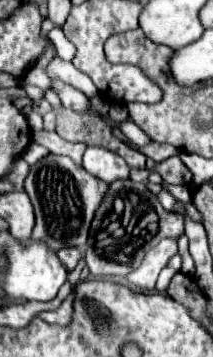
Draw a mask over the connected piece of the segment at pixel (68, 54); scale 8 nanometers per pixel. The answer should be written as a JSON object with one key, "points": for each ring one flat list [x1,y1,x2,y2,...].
{"points":[[53,28,48,36,55,45,57,54,65,61,72,61,75,56,75,46,67,40,62,29]]}

